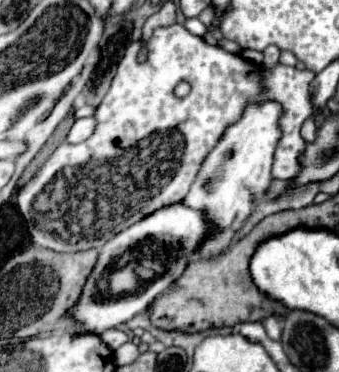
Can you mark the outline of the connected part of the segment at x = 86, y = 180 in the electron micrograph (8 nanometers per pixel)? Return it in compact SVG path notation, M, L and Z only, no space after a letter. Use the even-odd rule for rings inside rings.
M173 24L167 28L157 28L147 42L147 58L139 62L139 52L143 42L131 42L117 66L117 74L111 82L109 92L97 106L93 118L97 122L95 132L81 144L63 142L49 160L37 170L37 174L17 192L17 206L27 220L29 234L33 244L51 248L55 252L79 252L89 248L101 248L113 234L127 230L141 218L153 214L163 206L177 204L189 192L189 186L207 156L207 152L217 144L223 130L239 120L243 106L251 102L259 102L265 98L275 98L281 102L285 114L281 120L283 138L275 152L273 162L273 178L289 180L295 178L297 170L301 170L301 150L305 150L305 140L299 130L303 122L315 112L309 94L309 82L313 80L313 72L301 72L291 66L277 66L271 70L265 80L259 80L261 68L243 60L237 54L225 52L221 46L211 46L203 38L191 34L185 26ZM185 80L191 84L191 94L185 98L175 96L175 86Z

